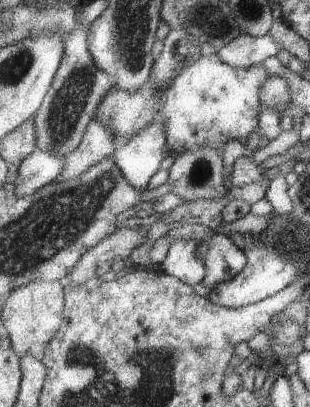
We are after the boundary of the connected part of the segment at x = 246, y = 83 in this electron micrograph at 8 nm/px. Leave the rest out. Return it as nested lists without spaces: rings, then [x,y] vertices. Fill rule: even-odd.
[[[216,52],[179,71],[167,88],[158,87],[153,78],[138,91],[126,91],[116,85],[102,100],[96,118],[112,129],[120,143],[129,142],[151,123],[164,123],[168,152],[174,158],[203,147],[214,148],[223,156],[228,141],[238,140],[249,146],[250,136],[259,129],[261,89],[270,76],[263,64],[234,67],[224,63]]]

